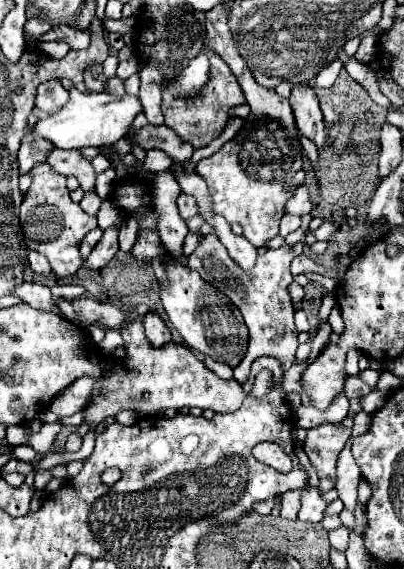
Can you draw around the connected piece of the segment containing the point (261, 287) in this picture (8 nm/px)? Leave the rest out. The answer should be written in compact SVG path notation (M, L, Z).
M205 235L199 243L199 247L187 257L187 265L207 281L213 283L221 293L225 293L241 311L245 325L249 327L249 349L243 357L243 361L233 369L235 381L245 383L251 371L251 363L263 355L275 357L283 369L289 369L295 359L295 351L299 347L297 341L297 327L293 321L293 305L287 297L287 287L291 283L291 261L295 255L301 255L303 245L283 245L279 249L268 249L263 255L258 255L253 271L243 271L227 253L227 249L221 245L221 241L215 235Z

